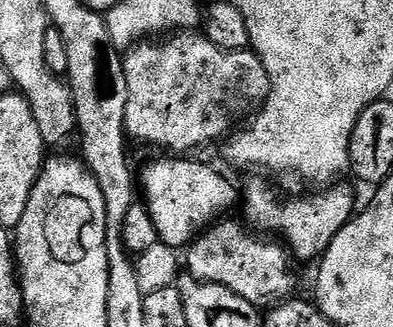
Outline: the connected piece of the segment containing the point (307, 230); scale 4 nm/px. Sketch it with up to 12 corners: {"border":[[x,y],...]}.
{"border":[[265,182],[243,190],[254,231],[280,236],[298,263],[320,259],[354,217],[333,184],[280,202]]}

